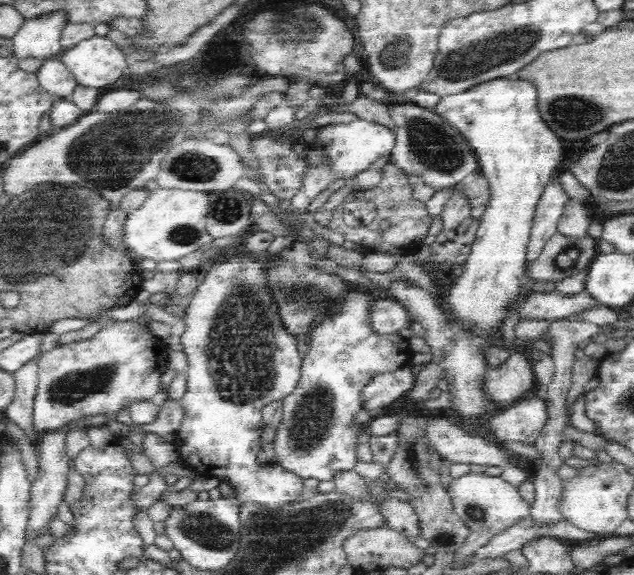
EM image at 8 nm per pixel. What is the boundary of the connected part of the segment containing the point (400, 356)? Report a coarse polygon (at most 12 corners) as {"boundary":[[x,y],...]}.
{"boundary":[[348,288],[309,333],[281,401],[275,465],[302,480],[353,470],[373,377],[410,363]]}

